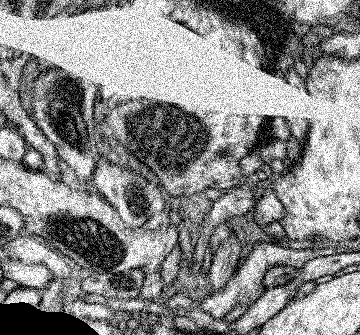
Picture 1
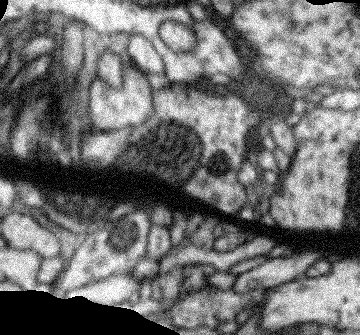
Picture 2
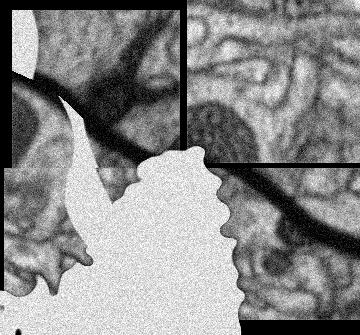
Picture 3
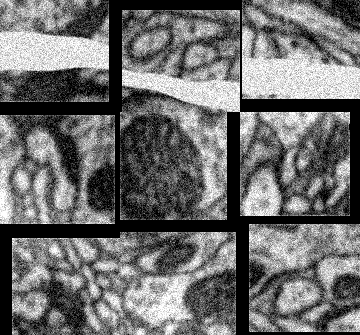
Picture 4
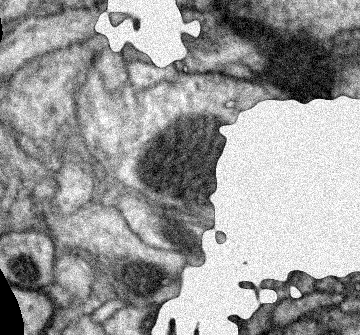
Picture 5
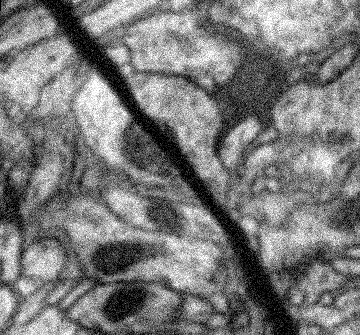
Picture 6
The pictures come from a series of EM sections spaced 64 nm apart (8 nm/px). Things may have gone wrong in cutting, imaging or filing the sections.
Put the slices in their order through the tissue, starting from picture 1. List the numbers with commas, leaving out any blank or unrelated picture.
1, 2, 3, 4, 5, 6

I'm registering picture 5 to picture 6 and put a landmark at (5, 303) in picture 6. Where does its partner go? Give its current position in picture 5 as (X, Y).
(42, 306)

